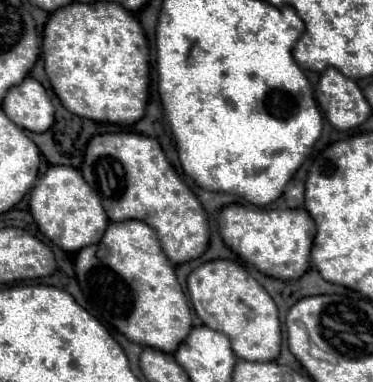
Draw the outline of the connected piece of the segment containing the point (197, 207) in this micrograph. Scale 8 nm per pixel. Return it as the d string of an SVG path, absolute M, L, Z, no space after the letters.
M139 133L97 135L87 143L81 173L91 189L99 193L107 217L111 221L139 219L151 225L157 231L161 247L171 263L187 263L201 257L207 249L209 225L205 209L167 163L157 139Z

